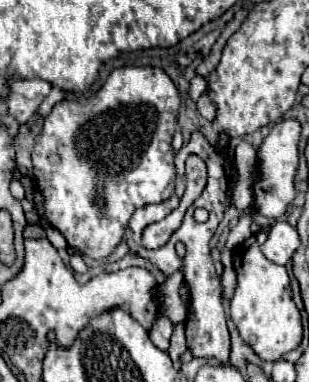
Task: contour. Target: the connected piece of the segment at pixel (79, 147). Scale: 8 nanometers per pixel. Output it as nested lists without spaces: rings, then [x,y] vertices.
[[[119,67],[113,69],[105,85],[91,97],[59,101],[47,115],[37,145],[33,149],[33,175],[45,197],[45,217],[61,231],[69,247],[103,259],[115,251],[135,209],[163,203],[175,191],[175,165],[171,137],[177,129],[179,91],[159,67]]]

